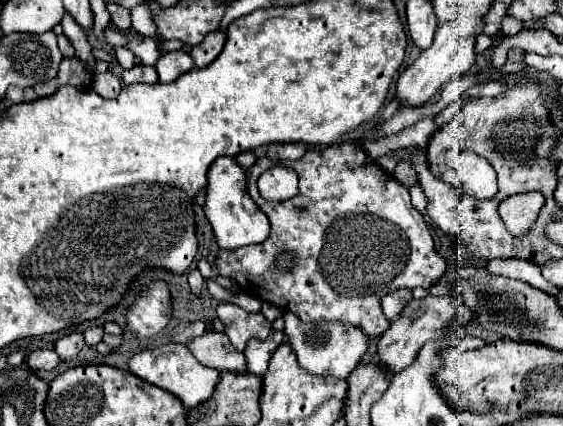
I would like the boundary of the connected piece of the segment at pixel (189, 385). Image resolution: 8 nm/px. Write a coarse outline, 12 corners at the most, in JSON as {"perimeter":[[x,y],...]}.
{"perimeter":[[183,344],[129,360],[129,372],[187,408],[207,398],[219,372]]}

